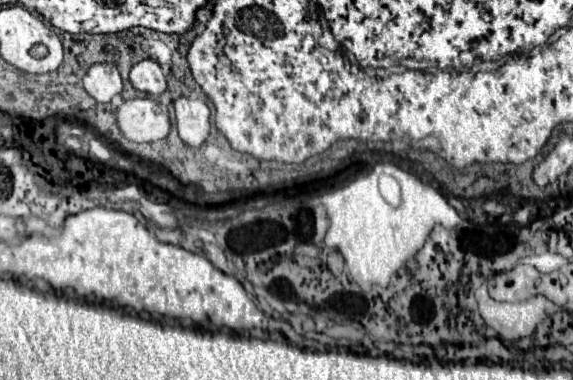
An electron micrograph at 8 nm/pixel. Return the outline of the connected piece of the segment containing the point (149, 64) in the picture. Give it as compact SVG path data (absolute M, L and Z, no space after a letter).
M144 59L136 65L132 65L130 83L134 89L150 93L150 95L160 95L166 91L164 73L154 59Z

